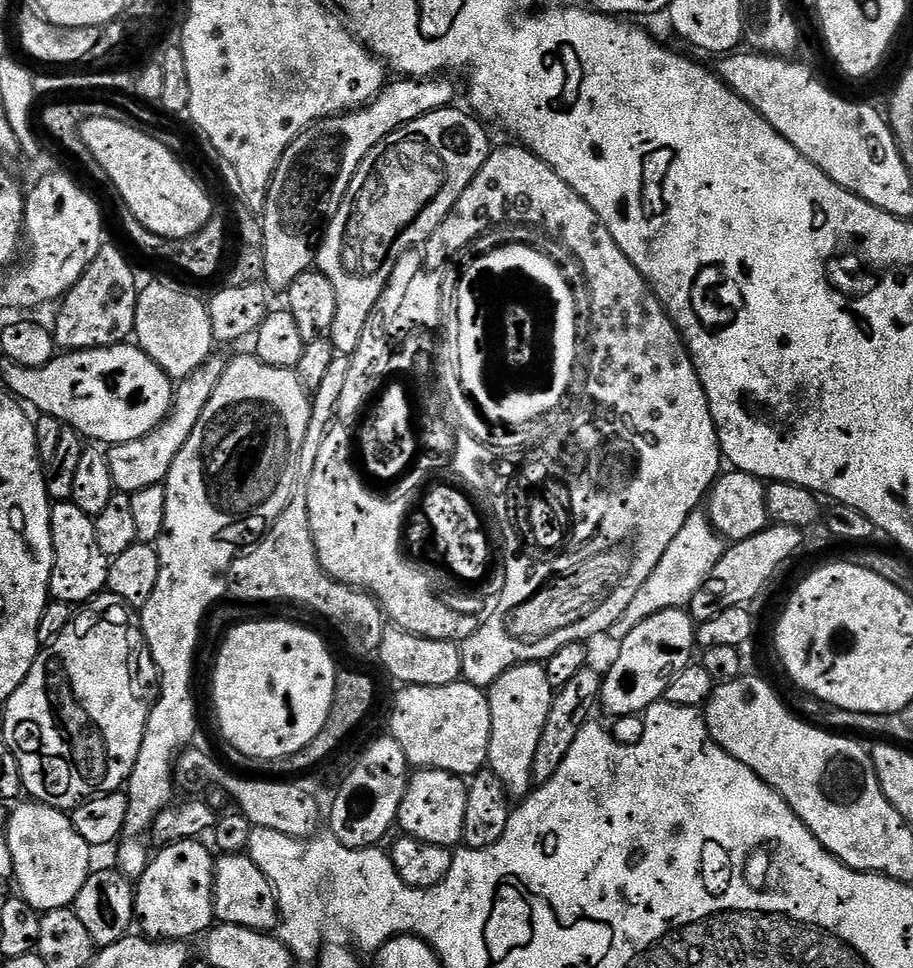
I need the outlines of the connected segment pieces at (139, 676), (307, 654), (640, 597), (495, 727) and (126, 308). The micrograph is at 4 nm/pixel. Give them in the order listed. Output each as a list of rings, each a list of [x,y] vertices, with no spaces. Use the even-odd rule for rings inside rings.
[[[111,594],[93,596],[91,600],[87,601],[86,606],[81,607],[73,615],[66,630],[62,630],[62,634],[58,634],[58,638],[54,638],[37,651],[34,666],[30,666],[30,674],[26,674],[26,678],[18,686],[18,690],[14,690],[14,694],[3,705],[2,711],[6,714],[6,722],[2,725],[2,732],[4,732],[2,740],[8,745],[18,762],[23,791],[29,792],[32,795],[29,797],[33,801],[49,804],[51,808],[71,810],[83,800],[111,792],[117,786],[128,781],[134,770],[134,762],[138,762],[138,750],[142,750],[142,738],[146,734],[150,711],[148,691],[152,688],[152,676],[155,672],[156,663],[152,660],[148,644],[144,640],[144,631],[140,629],[140,621],[134,615],[133,609],[129,608],[122,598]]]
[[[256,620],[253,624],[240,624],[237,628],[230,629],[228,637],[220,644],[220,653],[216,656],[216,669],[212,672],[212,704],[216,707],[216,720],[220,723],[221,734],[242,755],[249,756],[252,760],[261,760],[261,762],[277,760],[302,750],[310,742],[314,742],[314,738],[318,738],[322,726],[326,726],[326,718],[330,718],[330,710],[336,693],[337,671],[336,660],[332,657],[331,650],[324,645],[323,638],[318,633],[303,628],[300,624],[287,624],[284,620]]]
[[[707,511],[692,512],[690,518],[686,518],[686,526],[678,530],[674,542],[670,542],[666,554],[662,554],[662,562],[654,566],[654,574],[646,578],[642,590],[634,594],[630,606],[626,606],[622,618],[618,618],[618,622],[608,628],[607,635],[613,636],[613,641],[622,641],[626,634],[630,634],[630,630],[634,630],[634,626],[646,622],[646,618],[654,618],[654,614],[662,614],[662,610],[691,605],[692,595],[700,589],[702,582],[706,582],[706,578],[710,578],[710,570],[714,570],[714,566],[718,566],[724,557],[725,547],[726,541],[716,533],[716,527],[708,519]]]
[[[519,664],[502,678],[498,678],[487,689],[490,706],[490,750],[487,767],[502,782],[502,786],[512,798],[523,798],[533,791],[532,767],[534,753],[538,750],[538,738],[542,738],[542,726],[552,709],[554,690],[546,674],[544,664]]]
[[[105,243],[82,278],[59,301],[60,313],[54,323],[57,349],[81,352],[87,348],[109,348],[125,343],[136,330],[138,283],[128,260],[112,245]]]

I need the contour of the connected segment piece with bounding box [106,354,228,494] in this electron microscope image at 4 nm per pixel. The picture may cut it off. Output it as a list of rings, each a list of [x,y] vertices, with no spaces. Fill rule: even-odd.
[[[219,354],[209,356],[202,366],[198,366],[198,370],[194,370],[194,374],[190,374],[175,385],[172,410],[156,429],[134,442],[114,444],[107,449],[112,487],[116,492],[131,494],[138,490],[146,490],[146,486],[163,484],[168,479],[170,466],[174,466],[174,458],[178,458],[194,426],[198,426],[198,418],[202,418],[202,410],[206,410],[206,402],[210,402],[227,365],[228,360],[220,357]]]

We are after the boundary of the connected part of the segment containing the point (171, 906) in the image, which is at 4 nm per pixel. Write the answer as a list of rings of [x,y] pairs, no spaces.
[[[199,839],[176,841],[159,849],[156,856],[148,861],[146,870],[140,875],[135,885],[136,915],[139,931],[143,935],[154,940],[183,940],[191,941],[191,936],[207,933],[213,927],[216,915],[215,902],[213,900],[213,888],[215,886],[215,870],[213,868],[214,856],[209,845],[202,844]]]

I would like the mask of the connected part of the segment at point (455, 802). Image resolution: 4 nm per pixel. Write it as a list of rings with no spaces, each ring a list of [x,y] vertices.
[[[422,768],[411,773],[408,789],[402,798],[398,828],[403,835],[413,836],[427,844],[440,844],[455,849],[462,841],[462,821],[466,819],[468,785],[449,772]]]

